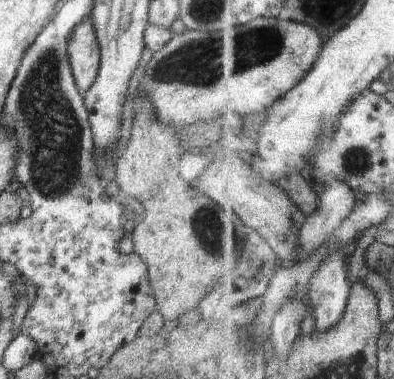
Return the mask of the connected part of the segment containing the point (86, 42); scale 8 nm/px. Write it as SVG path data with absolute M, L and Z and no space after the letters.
M85 17L73 28L67 50L73 78L83 94L93 84L100 67L100 46L91 18Z

